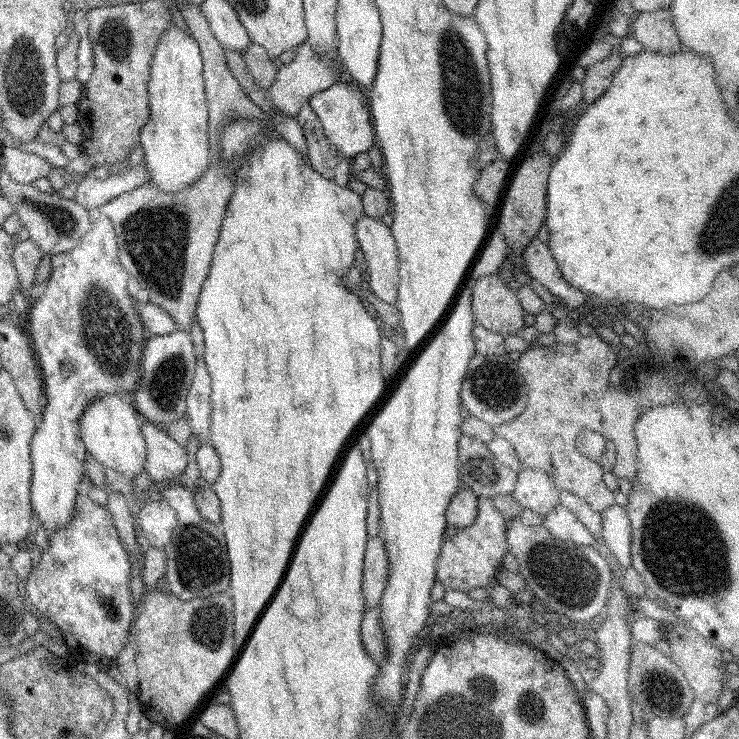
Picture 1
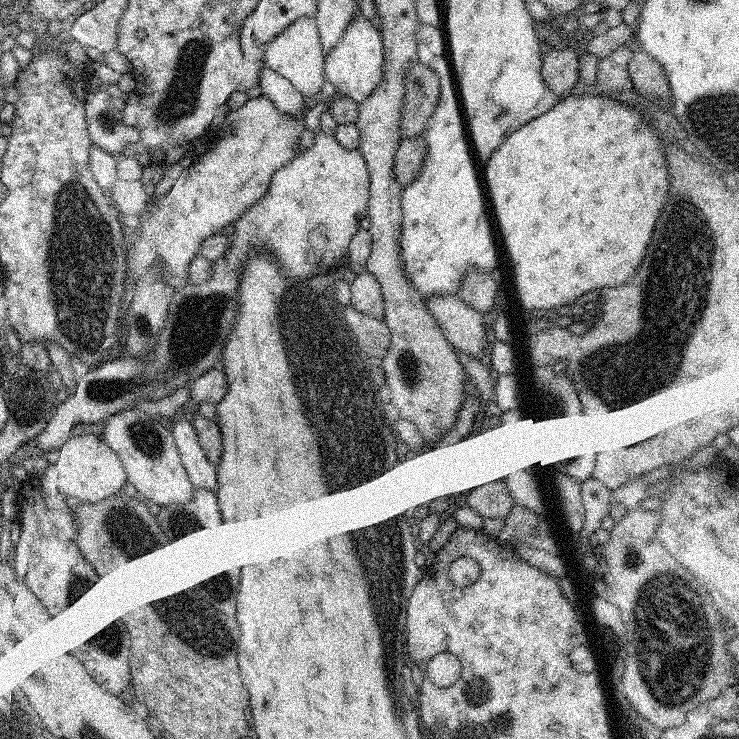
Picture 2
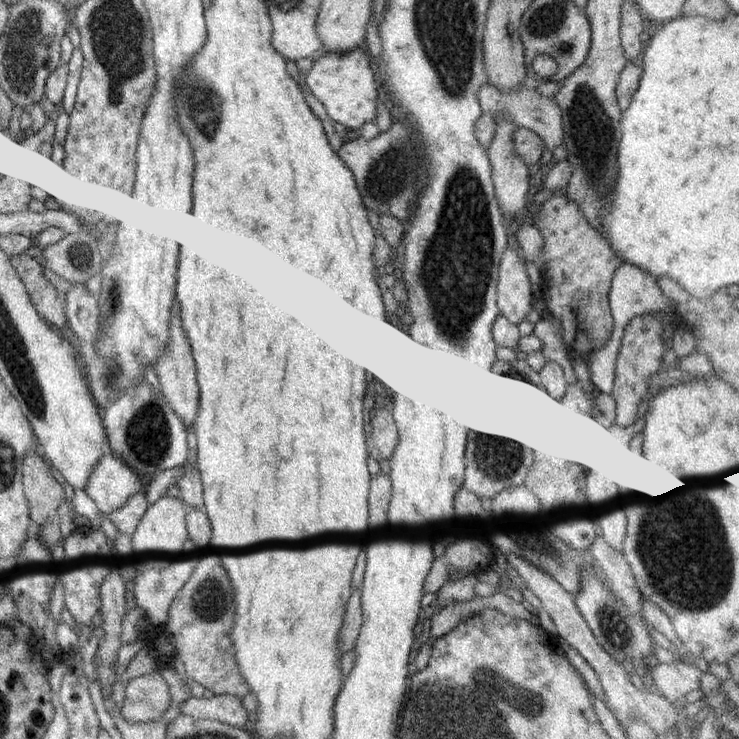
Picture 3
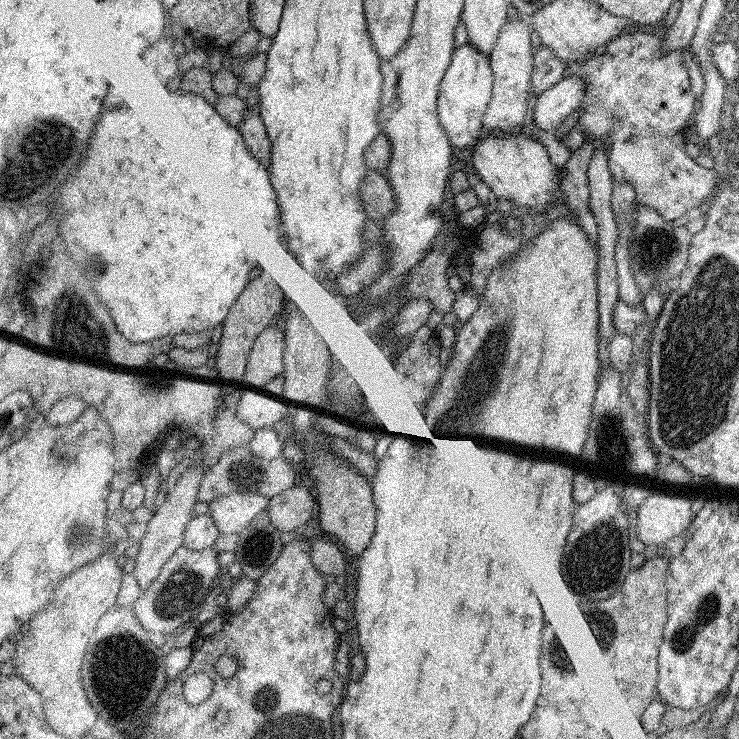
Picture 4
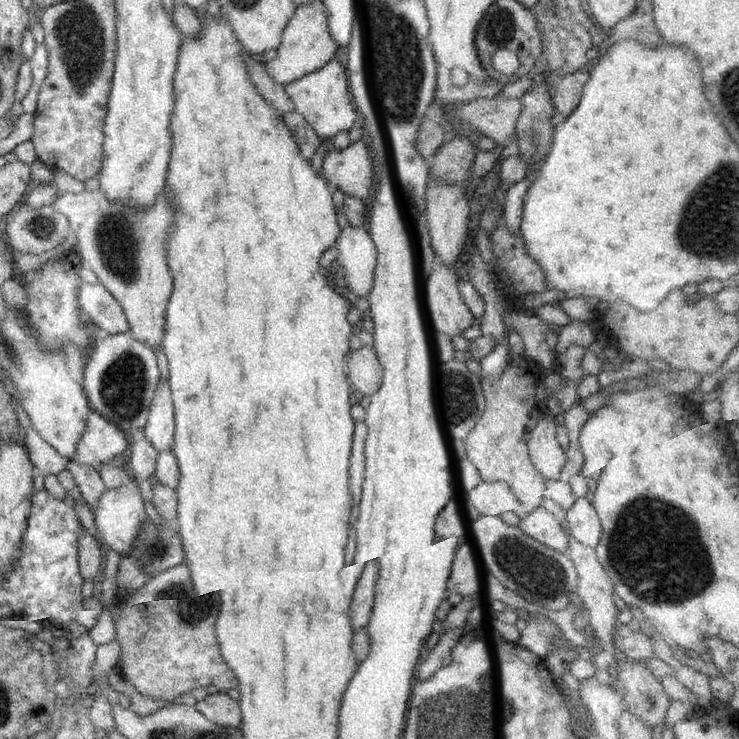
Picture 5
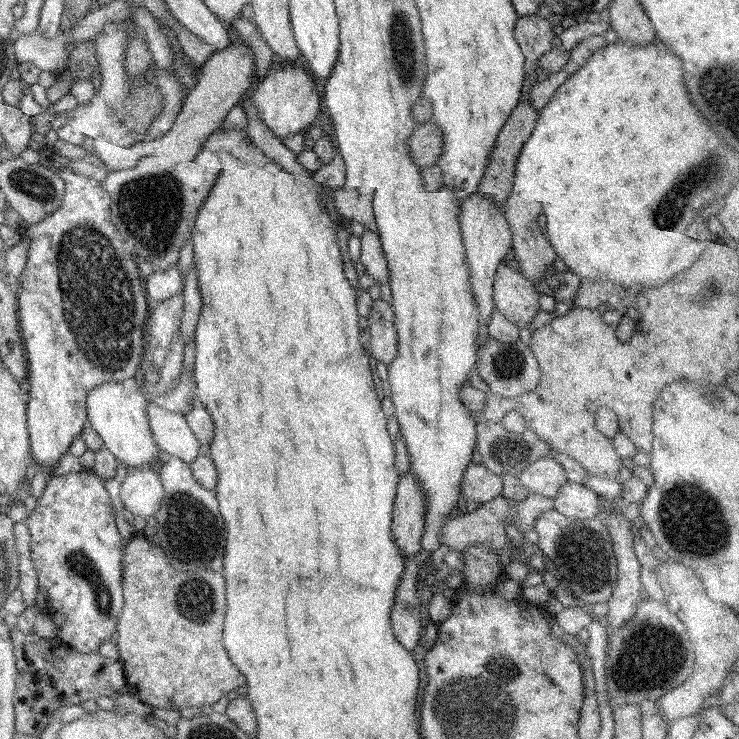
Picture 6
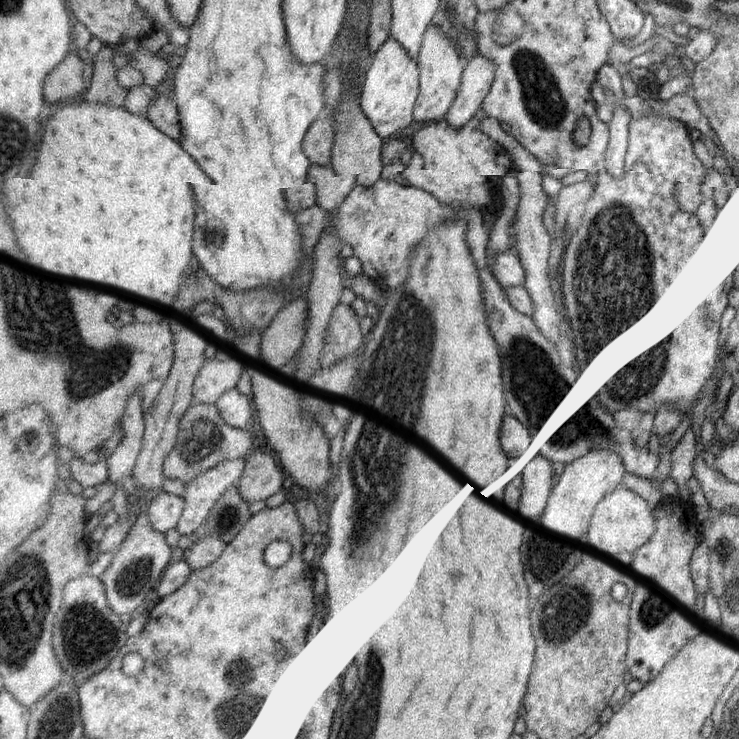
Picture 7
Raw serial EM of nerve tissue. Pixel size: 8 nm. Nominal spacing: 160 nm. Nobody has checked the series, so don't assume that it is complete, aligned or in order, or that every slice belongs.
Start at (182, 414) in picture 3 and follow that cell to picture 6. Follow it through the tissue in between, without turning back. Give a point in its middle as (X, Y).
(154, 206)

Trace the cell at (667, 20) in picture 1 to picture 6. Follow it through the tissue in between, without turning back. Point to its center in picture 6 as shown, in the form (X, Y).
(627, 16)

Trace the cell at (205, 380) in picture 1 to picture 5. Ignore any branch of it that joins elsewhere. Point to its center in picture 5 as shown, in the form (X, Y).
(159, 429)

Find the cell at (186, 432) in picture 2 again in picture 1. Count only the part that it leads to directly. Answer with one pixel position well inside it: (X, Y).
(165, 460)

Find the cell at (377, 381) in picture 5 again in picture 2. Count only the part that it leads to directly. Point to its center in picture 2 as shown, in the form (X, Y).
(367, 295)

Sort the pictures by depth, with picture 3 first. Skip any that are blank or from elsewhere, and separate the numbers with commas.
3, 5, 1, 6, 4, 7, 2

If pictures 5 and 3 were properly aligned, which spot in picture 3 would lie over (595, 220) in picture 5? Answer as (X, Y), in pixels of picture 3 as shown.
(655, 206)

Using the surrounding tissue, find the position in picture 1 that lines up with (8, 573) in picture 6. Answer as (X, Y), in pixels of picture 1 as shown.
(18, 599)

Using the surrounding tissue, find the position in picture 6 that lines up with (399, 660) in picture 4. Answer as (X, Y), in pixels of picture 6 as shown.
(363, 623)

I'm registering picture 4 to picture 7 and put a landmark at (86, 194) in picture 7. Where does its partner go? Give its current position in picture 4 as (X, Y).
(163, 208)

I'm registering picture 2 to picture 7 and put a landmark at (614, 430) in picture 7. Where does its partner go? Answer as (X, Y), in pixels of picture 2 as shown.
(112, 382)

